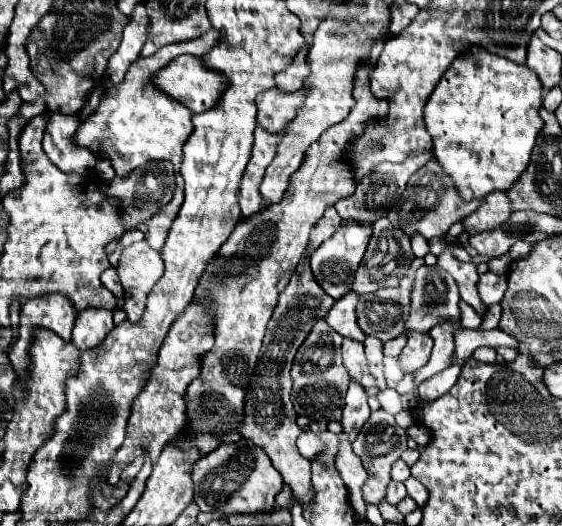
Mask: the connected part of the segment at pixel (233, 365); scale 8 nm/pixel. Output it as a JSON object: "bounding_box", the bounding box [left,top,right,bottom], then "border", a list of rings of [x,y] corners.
{"bounding_box":[193,66,387,410],"border":[[[371,66],[357,70],[353,88],[357,104],[343,122],[325,130],[325,134],[309,146],[305,160],[293,174],[283,200],[239,222],[197,282],[193,302],[209,310],[215,328],[215,344],[213,350],[201,356],[199,376],[201,382],[205,382],[205,386],[201,386],[205,402],[213,402],[209,410],[243,410],[267,322],[277,306],[279,294],[289,284],[289,278],[307,248],[311,228],[329,206],[335,206],[341,198],[355,192],[353,168],[345,160],[345,146],[363,132],[367,120],[387,116],[387,102],[377,100],[369,90],[369,72]]]}

